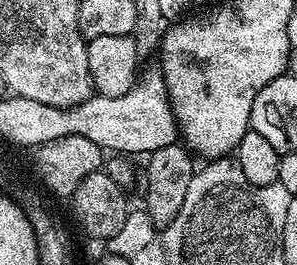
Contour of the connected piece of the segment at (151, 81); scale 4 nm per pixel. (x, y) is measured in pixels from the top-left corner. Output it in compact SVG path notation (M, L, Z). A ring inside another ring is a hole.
M144 69L137 83L133 85L133 90L123 97L93 94L83 104L71 109L37 103L37 147L69 135L84 136L104 151L125 156L145 156L159 148L174 145L179 131L173 110L170 108L166 80L160 69Z

